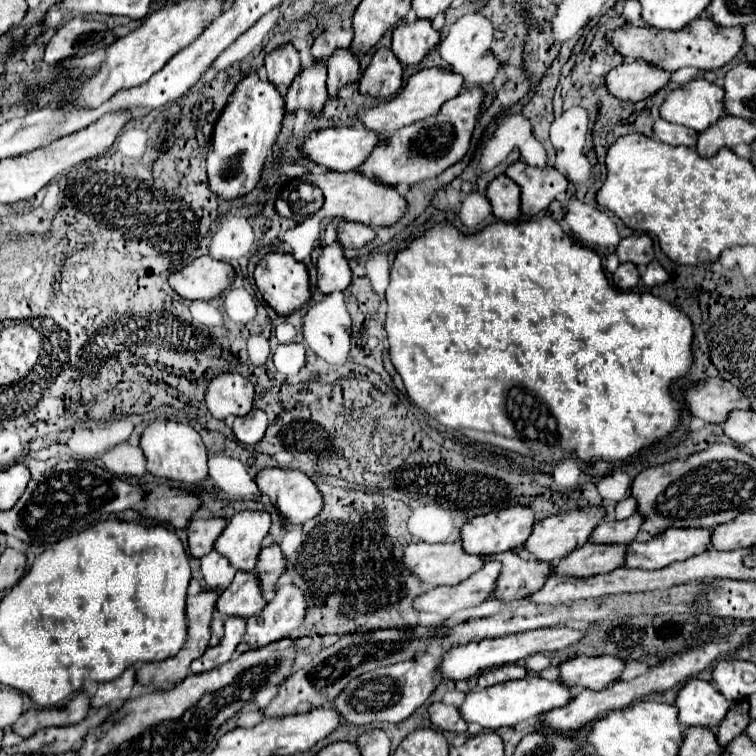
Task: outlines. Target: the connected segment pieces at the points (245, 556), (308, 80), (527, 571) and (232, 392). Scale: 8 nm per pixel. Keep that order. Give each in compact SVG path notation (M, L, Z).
M261 510L235 514L215 540L215 550L229 560L235 570L253 572L261 542L271 526L271 516Z
M325 64L305 66L303 74L295 78L295 82L285 94L285 112L295 114L297 110L305 110L313 116L321 116L327 100L325 78L327 78Z
M503 552L499 556L481 556L485 562L499 560L503 564L499 572L499 582L495 582L495 592L489 598L495 600L525 600L531 592L537 592L549 574L549 564L537 560L521 560L515 552Z
M219 374L205 392L207 408L217 420L243 416L253 408L253 384L241 374Z

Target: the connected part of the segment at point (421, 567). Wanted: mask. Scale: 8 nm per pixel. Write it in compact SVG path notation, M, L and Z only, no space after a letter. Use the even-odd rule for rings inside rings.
M459 542L453 544L409 544L403 552L403 564L415 572L427 586L453 586L483 566L479 556L463 552Z

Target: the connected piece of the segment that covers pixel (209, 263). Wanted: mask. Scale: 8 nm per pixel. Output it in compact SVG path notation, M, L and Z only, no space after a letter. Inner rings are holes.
M201 256L169 278L173 290L187 300L213 300L231 288L235 270L227 262Z

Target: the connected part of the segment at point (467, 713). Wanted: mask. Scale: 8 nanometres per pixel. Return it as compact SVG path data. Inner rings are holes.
M533 676L533 678L495 684L491 688L485 688L483 692L469 692L465 702L459 706L459 710L467 722L477 722L487 730L497 730L503 726L515 726L519 722L529 720L531 716L545 714L553 708L565 706L569 700L573 700L573 696L575 696L573 688L565 686L561 680L551 682L541 676Z

